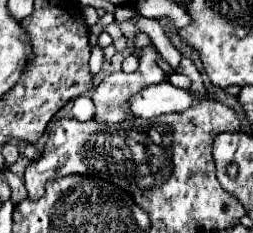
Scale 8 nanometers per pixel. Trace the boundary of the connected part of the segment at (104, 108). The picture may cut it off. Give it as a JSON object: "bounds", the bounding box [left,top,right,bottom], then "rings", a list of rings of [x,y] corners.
{"bounds":[92,43,166,125],"rings":[[[150,43],[148,47],[142,47],[142,55],[140,55],[140,67],[134,71],[134,73],[122,73],[122,71],[116,71],[116,73],[110,73],[104,77],[104,81],[94,89],[94,95],[92,95],[92,101],[96,105],[96,115],[94,119],[100,123],[100,125],[116,125],[116,123],[122,123],[126,119],[134,119],[134,115],[130,113],[130,99],[140,93],[142,89],[146,89],[148,85],[152,83],[162,83],[166,81],[166,73],[162,71],[162,67],[158,65],[158,49]]]}

